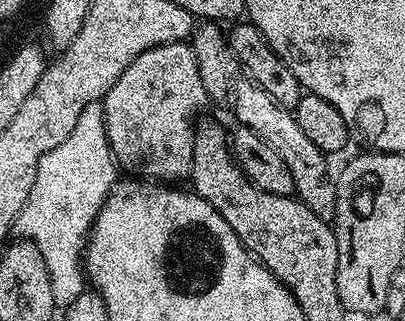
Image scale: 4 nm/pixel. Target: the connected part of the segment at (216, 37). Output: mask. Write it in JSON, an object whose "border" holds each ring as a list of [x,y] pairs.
{"border":[[[205,21],[194,30],[191,46],[195,61],[199,65],[199,77],[205,86],[206,96],[221,107],[226,107],[238,120],[240,126],[251,129],[263,140],[291,169],[296,190],[302,203],[307,204],[318,217],[329,221],[337,214],[337,189],[332,182],[325,180],[327,156],[315,145],[311,145],[307,133],[299,129],[296,114],[288,107],[281,107],[249,75],[245,64],[237,58],[230,40],[220,31],[218,24]]]}

